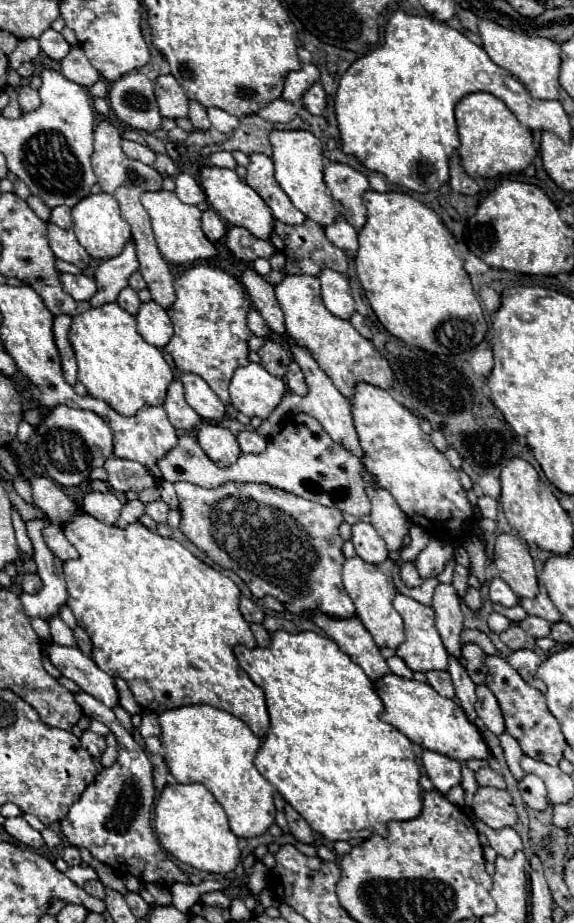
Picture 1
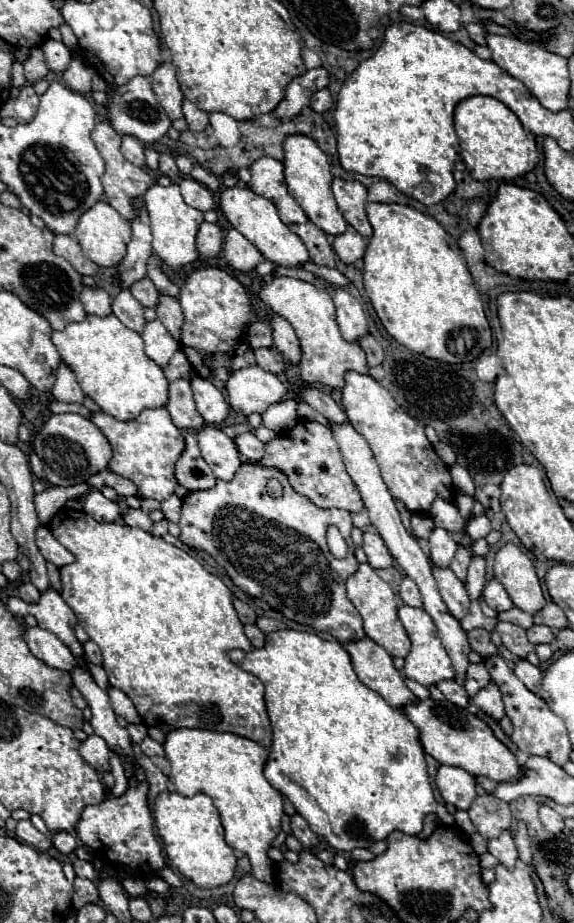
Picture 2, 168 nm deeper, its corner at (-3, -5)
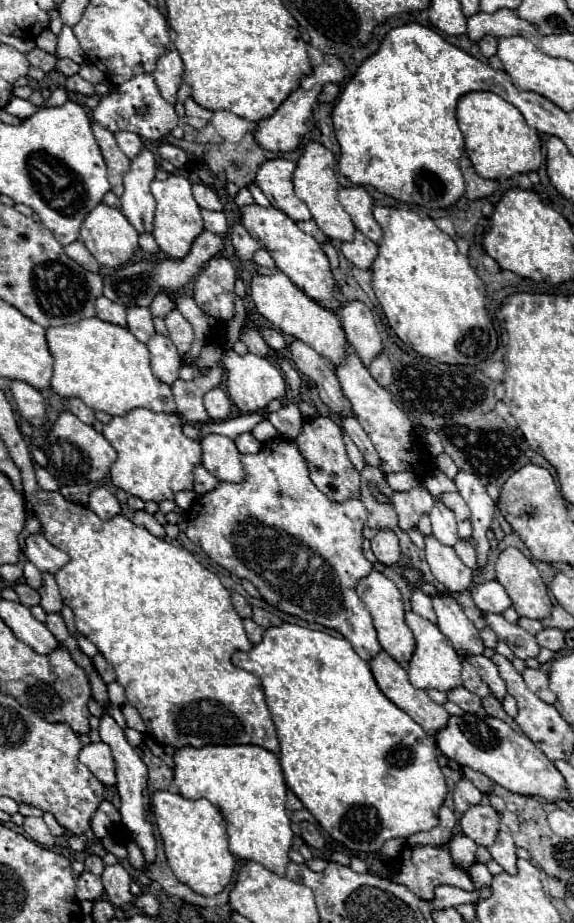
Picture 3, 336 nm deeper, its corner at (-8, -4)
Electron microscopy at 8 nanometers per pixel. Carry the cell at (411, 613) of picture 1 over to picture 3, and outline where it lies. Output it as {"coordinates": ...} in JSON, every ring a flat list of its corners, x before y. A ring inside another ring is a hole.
{"coordinates":[[406,611,406,625,412,629,414,639,416,639,416,651,410,659,410,667,408,667,408,675,410,675,410,683,418,689,438,689,438,691,450,691,458,685,462,685,462,677,460,677,460,655,452,649,448,637,438,629,436,623,416,615,414,611]]}

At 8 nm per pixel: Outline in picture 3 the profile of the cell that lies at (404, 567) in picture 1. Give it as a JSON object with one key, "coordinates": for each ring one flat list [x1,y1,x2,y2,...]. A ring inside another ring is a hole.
{"coordinates":[[418,587,412,591,410,605,412,605,412,611,418,613,420,617,430,619,432,623,436,621,436,615,434,615,434,609,432,609,432,601,430,601,430,597,428,597,424,591,420,591]]}

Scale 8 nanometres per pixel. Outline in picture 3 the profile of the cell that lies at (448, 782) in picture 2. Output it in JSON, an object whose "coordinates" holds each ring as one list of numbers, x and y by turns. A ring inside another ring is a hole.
{"coordinates":[[462,777,456,783,456,789,454,789,454,811,458,815,464,813,470,805,478,805,480,799,482,799,482,793,472,785,472,781]]}

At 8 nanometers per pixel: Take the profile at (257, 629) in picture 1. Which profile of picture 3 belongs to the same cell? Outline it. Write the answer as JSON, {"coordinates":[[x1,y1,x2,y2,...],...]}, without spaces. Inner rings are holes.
{"coordinates":[[244,619,244,629,252,643,260,643,260,637,264,637,264,629,260,625,256,625,252,619]]}

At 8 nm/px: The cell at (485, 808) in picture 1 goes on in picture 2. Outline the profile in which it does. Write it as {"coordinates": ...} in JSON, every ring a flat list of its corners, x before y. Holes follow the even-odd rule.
{"coordinates":[[485,794,485,796,477,796,475,802,471,804,471,808,467,810,475,830,485,838,497,838,503,830,507,830,511,826,511,810,509,804]]}

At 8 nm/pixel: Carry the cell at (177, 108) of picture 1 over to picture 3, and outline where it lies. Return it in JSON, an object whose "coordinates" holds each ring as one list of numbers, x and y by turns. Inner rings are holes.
{"coordinates":[[168,51,158,59,156,71,152,73,162,97,172,105,176,105,176,93,182,83,182,71,184,71,184,63,180,55,176,51]]}

